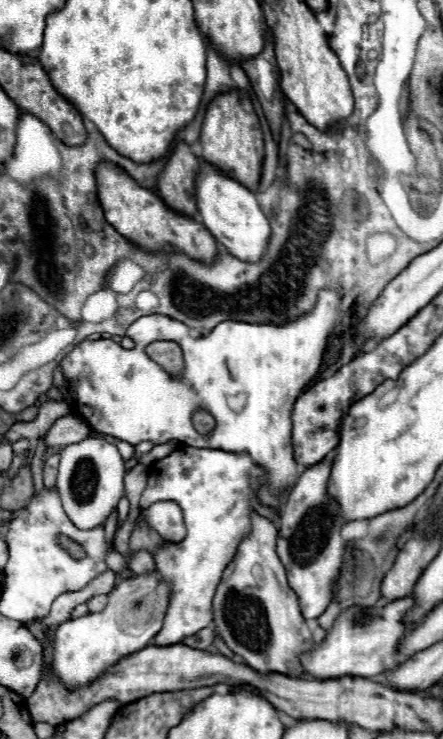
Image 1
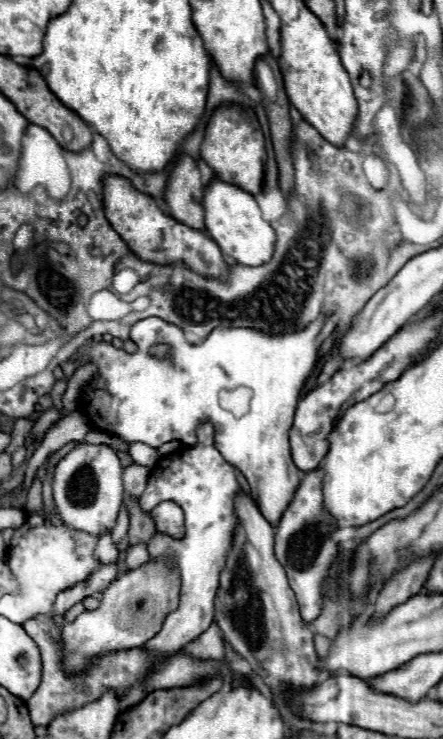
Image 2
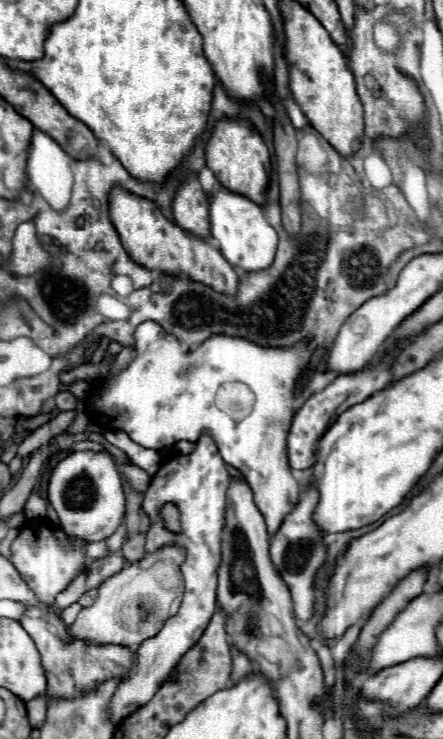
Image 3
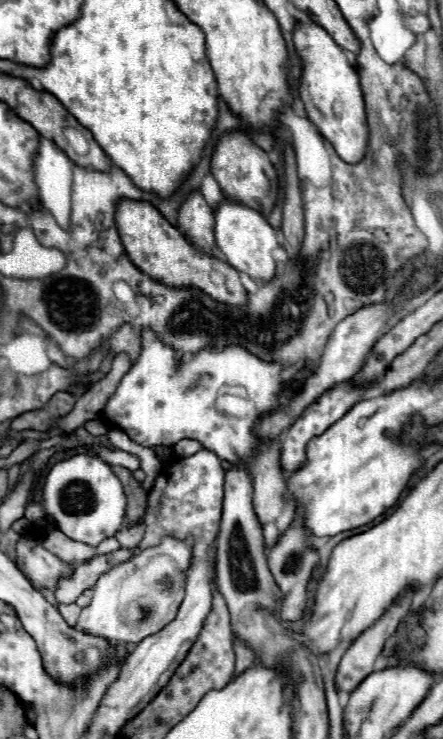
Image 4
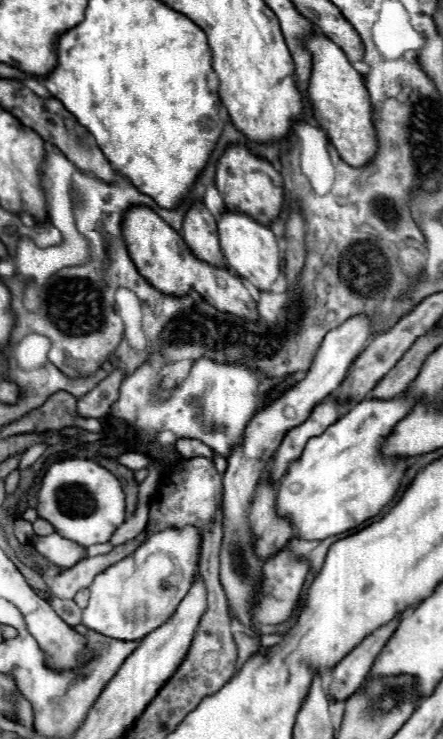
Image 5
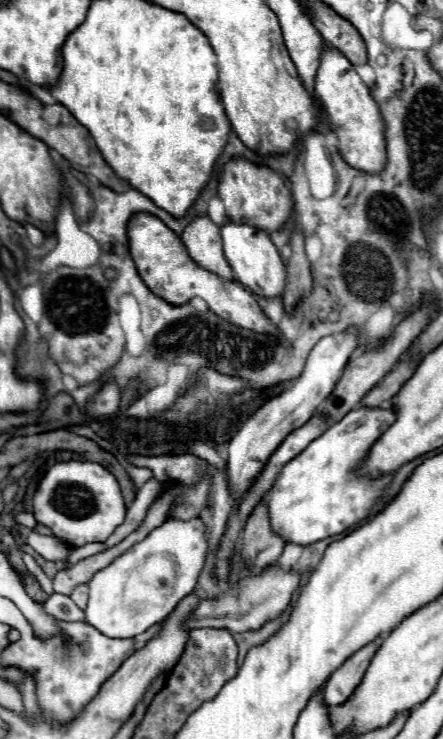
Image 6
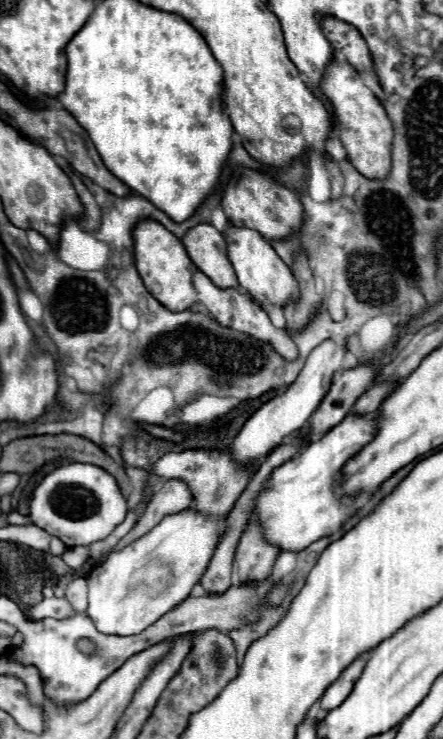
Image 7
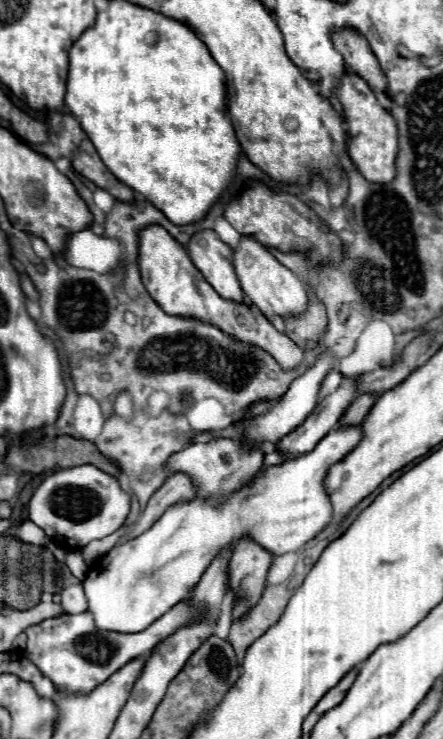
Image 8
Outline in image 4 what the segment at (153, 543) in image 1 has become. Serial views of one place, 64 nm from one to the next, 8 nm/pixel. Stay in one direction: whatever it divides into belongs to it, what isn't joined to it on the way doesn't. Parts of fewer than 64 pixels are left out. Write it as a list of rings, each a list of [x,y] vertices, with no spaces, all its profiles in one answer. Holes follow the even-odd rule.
[[[110,464],[110,468],[120,478],[120,482],[124,484],[124,492],[126,492],[126,500],[128,500],[128,506],[126,506],[126,524],[138,522],[144,516],[144,510],[146,510],[144,488],[134,480],[134,476],[132,476],[132,472],[128,468],[114,466],[114,464]]]

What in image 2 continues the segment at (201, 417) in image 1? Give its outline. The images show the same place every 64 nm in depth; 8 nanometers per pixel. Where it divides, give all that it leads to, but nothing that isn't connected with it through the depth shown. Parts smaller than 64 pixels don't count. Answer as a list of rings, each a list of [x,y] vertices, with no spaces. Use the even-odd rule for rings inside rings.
[[[200,424],[198,428],[198,444],[190,450],[178,450],[168,458],[156,464],[152,470],[148,488],[140,496],[140,508],[144,512],[152,512],[160,502],[172,500],[184,510],[186,518],[186,536],[174,540],[159,531],[148,542],[148,552],[152,558],[172,556],[176,560],[182,588],[180,588],[180,604],[168,614],[162,630],[150,638],[142,648],[158,660],[170,658],[184,650],[186,644],[194,642],[212,622],[214,622],[214,598],[218,592],[218,574],[224,568],[226,554],[232,546],[232,530],[236,528],[234,514],[234,496],[240,490],[236,480],[236,468],[230,466],[224,456],[214,448],[214,430],[212,424]]]

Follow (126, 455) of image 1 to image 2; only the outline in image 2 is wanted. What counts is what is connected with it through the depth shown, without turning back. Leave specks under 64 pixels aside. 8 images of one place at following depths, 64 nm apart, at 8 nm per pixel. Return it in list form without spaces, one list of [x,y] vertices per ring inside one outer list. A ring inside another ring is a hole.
[[[90,431],[85,436],[85,442],[89,444],[106,444],[121,452],[128,453],[128,447],[120,442],[116,436],[111,436],[105,432]]]

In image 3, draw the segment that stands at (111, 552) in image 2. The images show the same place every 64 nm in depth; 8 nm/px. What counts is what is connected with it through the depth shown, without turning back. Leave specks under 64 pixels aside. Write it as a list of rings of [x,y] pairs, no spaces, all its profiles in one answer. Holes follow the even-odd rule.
[[[94,542],[92,546],[84,546],[84,554],[92,560],[92,558],[104,558],[104,554],[110,554],[104,546],[104,542]]]

